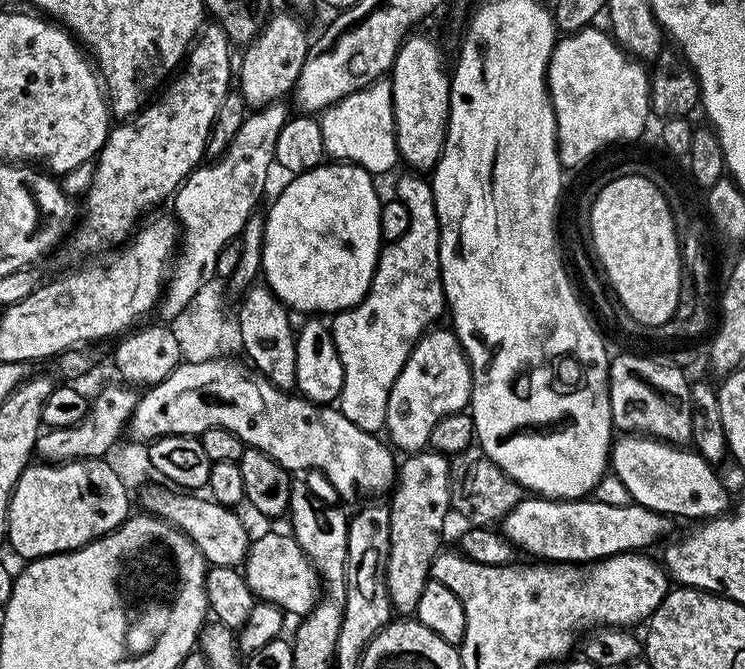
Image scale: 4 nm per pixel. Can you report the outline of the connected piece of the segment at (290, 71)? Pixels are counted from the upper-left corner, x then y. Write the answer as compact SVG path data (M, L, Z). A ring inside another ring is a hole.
M283 11L263 21L252 43L243 49L244 57L238 60L238 91L252 110L283 101L284 95L287 92L289 95L295 89L302 74L302 66L306 62L310 35L308 36L303 22L300 21L303 19L291 11Z

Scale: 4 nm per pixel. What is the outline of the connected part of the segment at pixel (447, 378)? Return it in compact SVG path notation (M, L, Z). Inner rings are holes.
M433 327L420 337L410 358L406 358L406 366L402 366L402 370L390 390L390 398L386 406L386 433L388 432L389 436L387 439L397 449L400 447L401 453L404 454L427 449L430 430L434 430L434 426L438 426L438 422L444 416L465 411L472 398L472 368L468 364L468 355L465 354L464 348L460 345L460 339L451 327L440 327Z

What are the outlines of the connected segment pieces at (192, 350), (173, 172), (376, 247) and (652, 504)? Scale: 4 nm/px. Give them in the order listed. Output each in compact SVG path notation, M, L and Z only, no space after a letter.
M213 282L202 287L198 294L191 298L190 304L170 323L174 339L178 342L181 361L210 362L232 358L242 349L242 330L240 317L228 305L219 283Z
M205 23L182 71L163 89L164 97L153 99L150 106L109 131L94 161L92 189L84 200L84 221L76 232L76 244L82 251L96 254L99 248L123 245L142 217L151 213L155 204L162 203L167 196L169 199L184 179L200 167L214 114L218 114L222 98L230 91L228 83L234 80L234 60L228 57L228 48L229 38L220 25Z
M325 162L289 180L292 181L281 190L280 197L264 216L263 283L293 313L335 314L360 304L376 273L376 259L382 251L378 226L382 196L376 193L373 173L356 164Z
M624 434L613 443L610 468L630 490L632 503L661 512L663 516L685 516L691 522L703 522L729 511L728 492L716 473L719 471L691 447L668 444L653 436Z

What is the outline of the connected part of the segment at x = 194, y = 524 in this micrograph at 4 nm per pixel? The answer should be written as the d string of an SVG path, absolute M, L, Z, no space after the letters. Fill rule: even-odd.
M152 484L144 492L143 511L147 515L157 516L189 536L209 565L232 568L243 565L244 557L248 554L250 535L247 526L240 521L239 511L222 506L207 495L160 484Z

